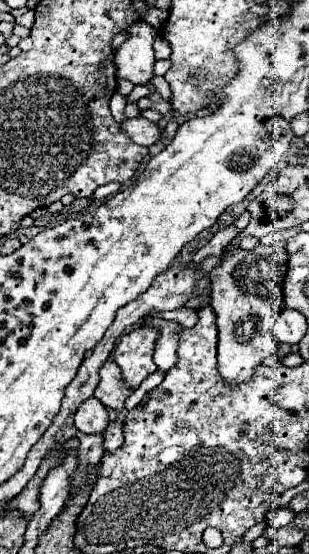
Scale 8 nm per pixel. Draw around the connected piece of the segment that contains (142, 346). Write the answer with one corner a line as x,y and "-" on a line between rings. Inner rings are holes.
141,325
121,337
117,349
113,351
113,359
121,367
123,379
129,387
139,387
145,377
157,371
157,365
153,363
157,339
159,329
147,325

